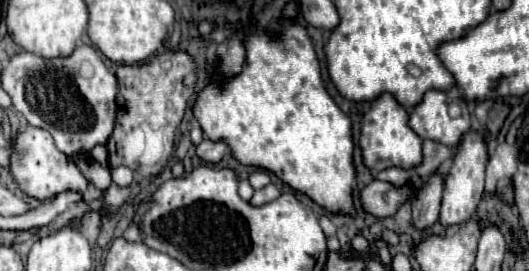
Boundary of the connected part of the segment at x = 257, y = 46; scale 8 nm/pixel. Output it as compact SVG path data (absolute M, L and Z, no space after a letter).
M287 28L279 38L271 38L269 34L249 36L247 66L243 72L223 82L223 90L217 82L209 82L207 88L199 94L193 106L193 114L209 140L223 140L229 144L239 164L271 170L281 182L307 194L315 204L333 214L355 214L353 188L357 184L357 174L353 166L355 144L351 120L345 112L341 112L323 86L321 66L307 28Z

